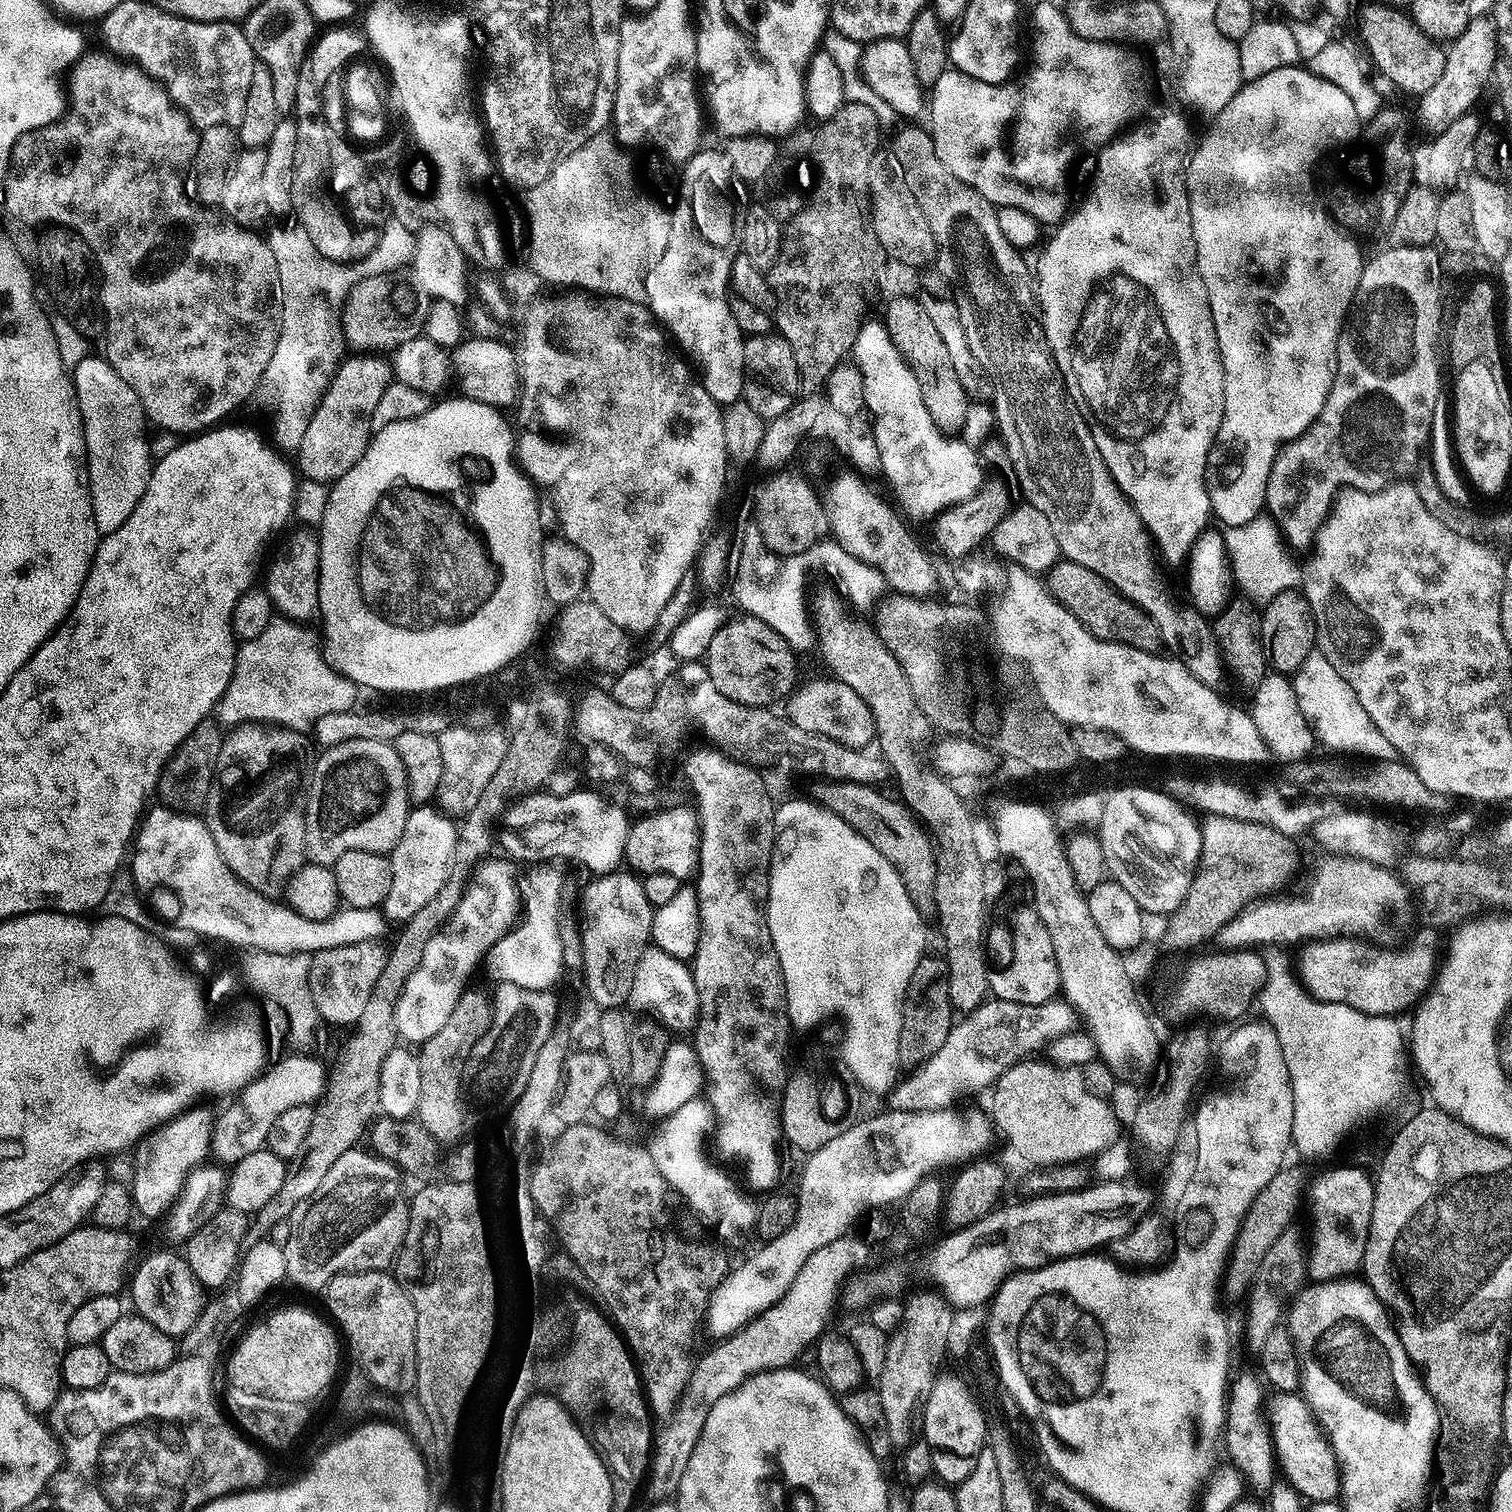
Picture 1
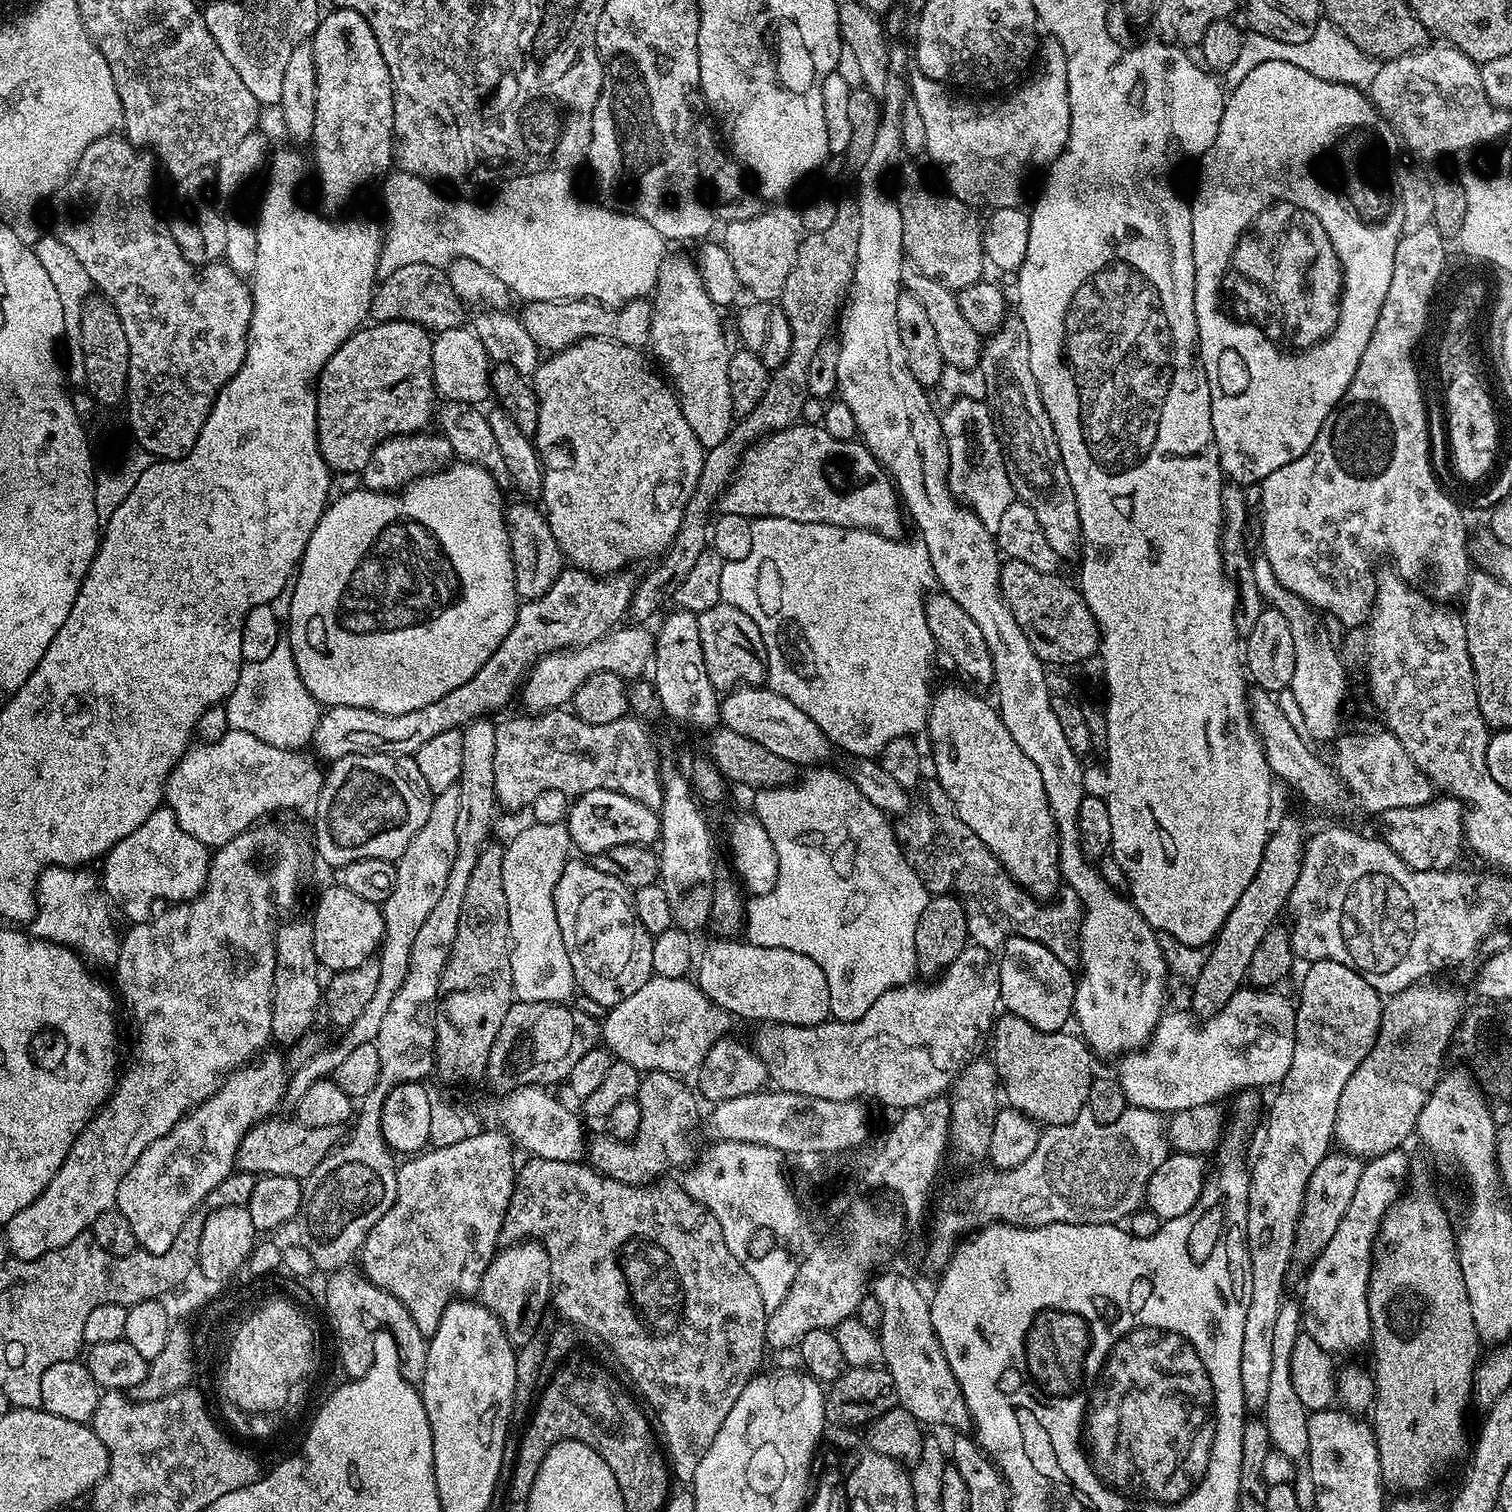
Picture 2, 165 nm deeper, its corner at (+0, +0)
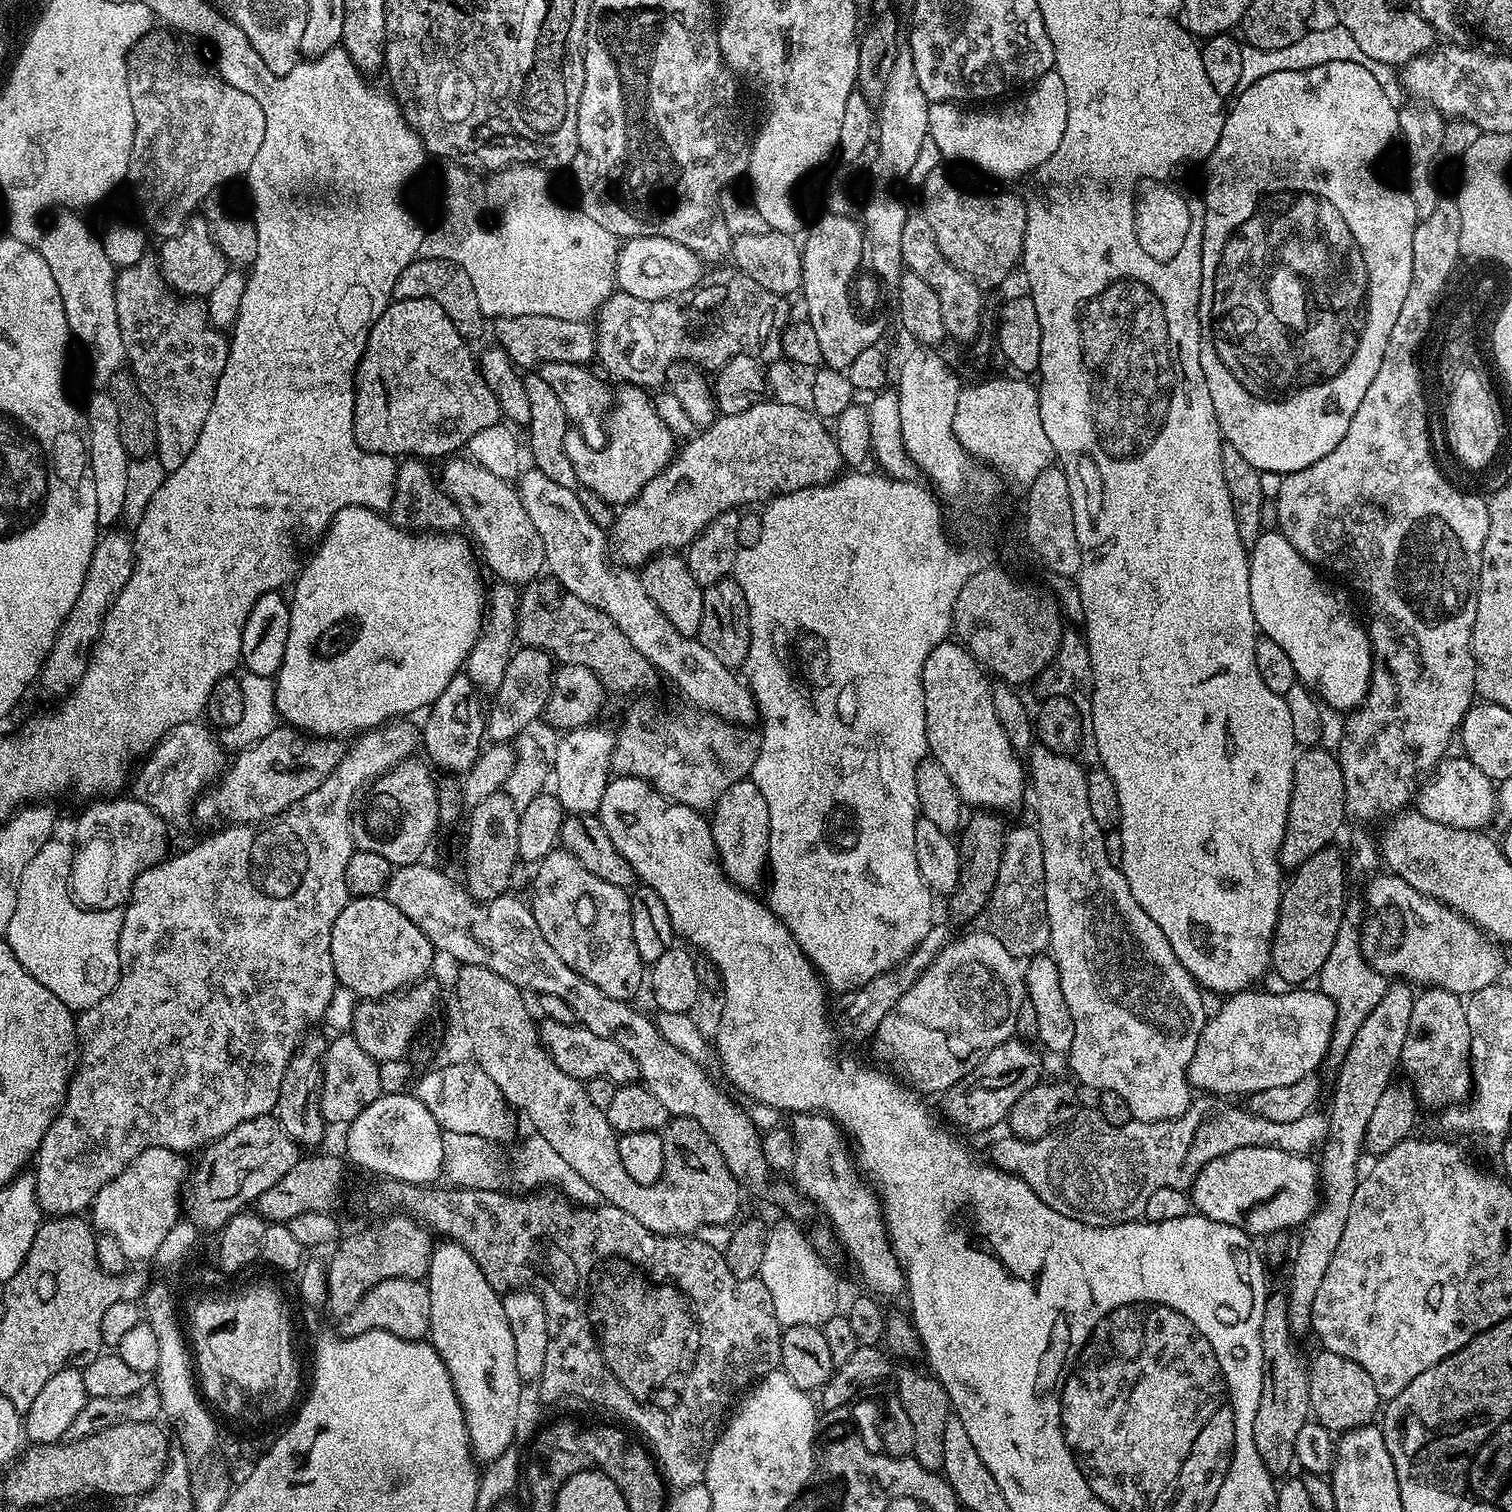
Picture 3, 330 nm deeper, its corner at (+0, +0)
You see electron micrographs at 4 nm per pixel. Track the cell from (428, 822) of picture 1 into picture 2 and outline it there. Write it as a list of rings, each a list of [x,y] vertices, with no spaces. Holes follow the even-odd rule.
[[[442,790],[435,793],[430,818],[426,818],[426,826],[410,838],[410,846],[400,859],[395,861],[396,881],[394,894],[386,898],[382,905],[384,914],[384,938],[378,949],[378,986],[374,990],[374,998],[366,1002],[362,1014],[354,1018],[354,1022],[339,1033],[340,1038],[333,1048],[321,1047],[309,1060],[303,1061],[300,1068],[293,1067],[288,1077],[288,1087],[284,1090],[284,1098],[280,1102],[279,1111],[284,1114],[295,1113],[298,1102],[302,1102],[306,1090],[314,1086],[314,1082],[329,1077],[344,1062],[349,1054],[358,1046],[374,1042],[378,1038],[378,1030],[382,1027],[382,1018],[386,1018],[386,1010],[390,1010],[390,1002],[394,1002],[394,994],[406,982],[406,974],[410,970],[410,950],[414,946],[414,938],[422,922],[434,910],[438,898],[442,898],[442,890],[446,890],[446,878],[450,878],[450,866],[454,866],[454,858],[458,850],[458,838],[454,834],[454,825],[458,822],[458,790]]]

